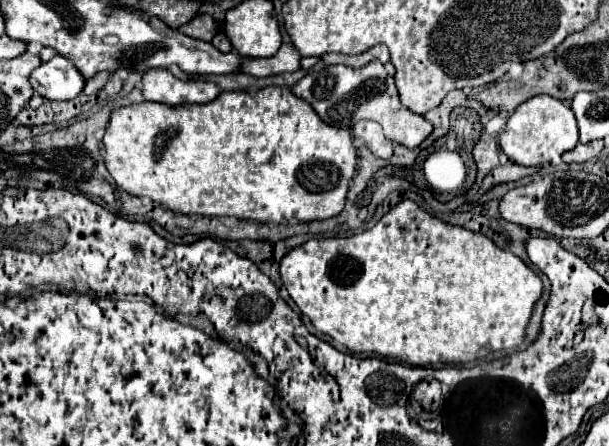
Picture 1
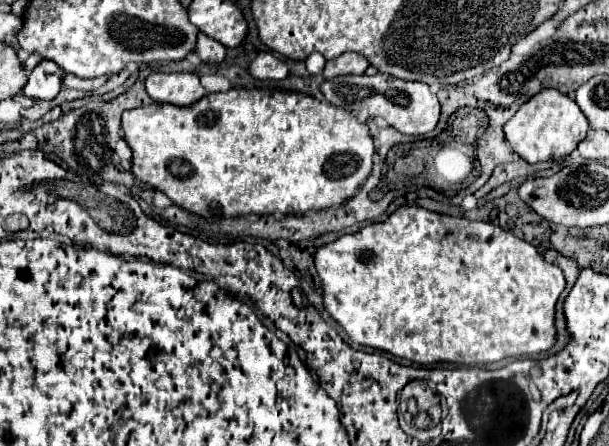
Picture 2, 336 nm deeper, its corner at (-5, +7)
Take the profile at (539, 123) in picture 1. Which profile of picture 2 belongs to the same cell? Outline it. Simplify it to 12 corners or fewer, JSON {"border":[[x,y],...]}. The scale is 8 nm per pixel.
{"border":[[558,90],[532,96],[504,126],[530,164],[566,158],[588,120]]}

